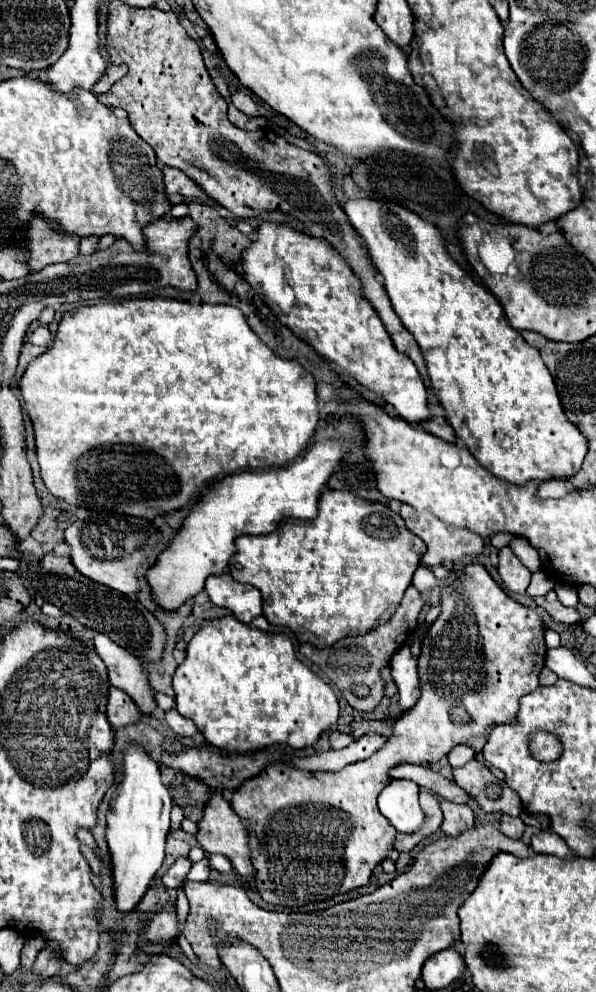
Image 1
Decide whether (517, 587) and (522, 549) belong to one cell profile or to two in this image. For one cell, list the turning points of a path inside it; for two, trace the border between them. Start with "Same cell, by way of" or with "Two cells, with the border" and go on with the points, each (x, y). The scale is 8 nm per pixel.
Two cells, with the border (509, 546), (518, 559), (533, 574)

